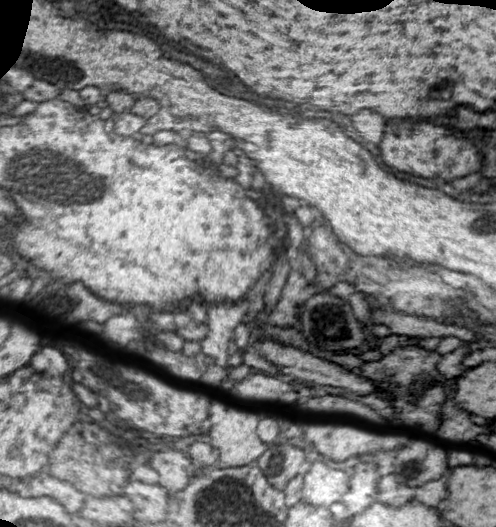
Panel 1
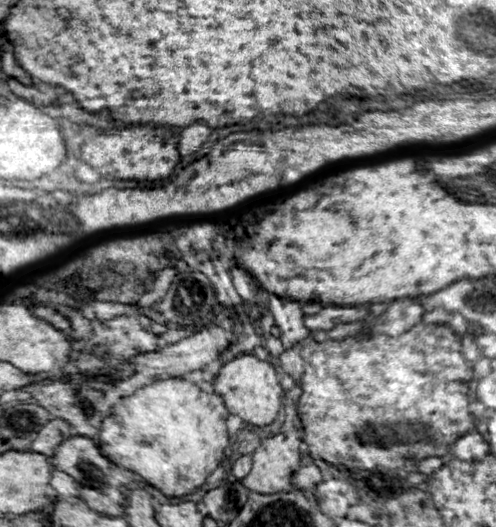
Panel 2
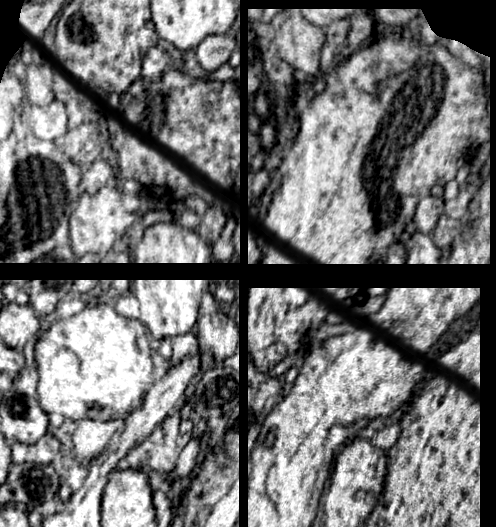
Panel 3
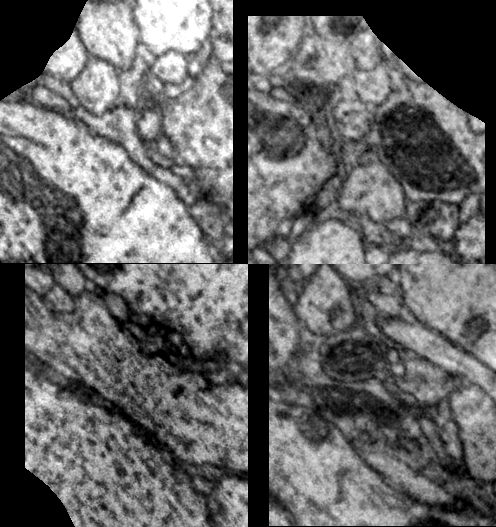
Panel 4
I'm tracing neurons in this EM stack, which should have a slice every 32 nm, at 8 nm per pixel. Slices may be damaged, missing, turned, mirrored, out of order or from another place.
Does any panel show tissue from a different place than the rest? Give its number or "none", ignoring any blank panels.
none

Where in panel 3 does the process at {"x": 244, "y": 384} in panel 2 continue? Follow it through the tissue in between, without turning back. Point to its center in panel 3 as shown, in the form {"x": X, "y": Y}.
{"x": 171, "y": 290}

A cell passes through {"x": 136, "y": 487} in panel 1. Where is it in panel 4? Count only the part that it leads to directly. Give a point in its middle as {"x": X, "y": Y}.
{"x": 374, "y": 86}

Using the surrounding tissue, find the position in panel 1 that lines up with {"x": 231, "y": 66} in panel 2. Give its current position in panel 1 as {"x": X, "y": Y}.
{"x": 347, "y": 63}

